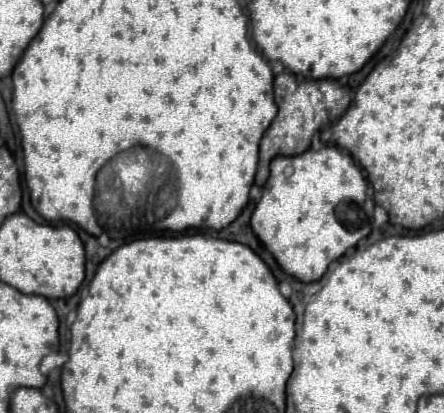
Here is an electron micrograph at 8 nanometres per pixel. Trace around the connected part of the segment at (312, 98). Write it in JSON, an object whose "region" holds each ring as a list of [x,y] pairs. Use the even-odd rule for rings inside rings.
{"region":[[[282,72],[274,80],[274,98],[278,104],[278,116],[264,132],[260,144],[260,164],[256,174],[256,186],[264,186],[268,180],[268,166],[274,156],[296,156],[310,148],[314,132],[322,130],[326,124],[336,120],[350,106],[348,88],[340,86],[338,80],[300,80],[292,72]]]}

